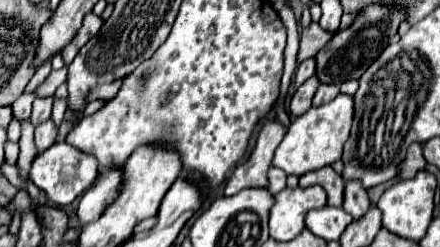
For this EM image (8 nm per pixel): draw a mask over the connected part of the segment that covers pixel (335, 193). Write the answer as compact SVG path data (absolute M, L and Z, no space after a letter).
M330 166L320 172L310 172L308 176L300 178L300 186L308 188L320 184L328 194L328 206L342 206L344 202L344 180L340 174L336 174Z

